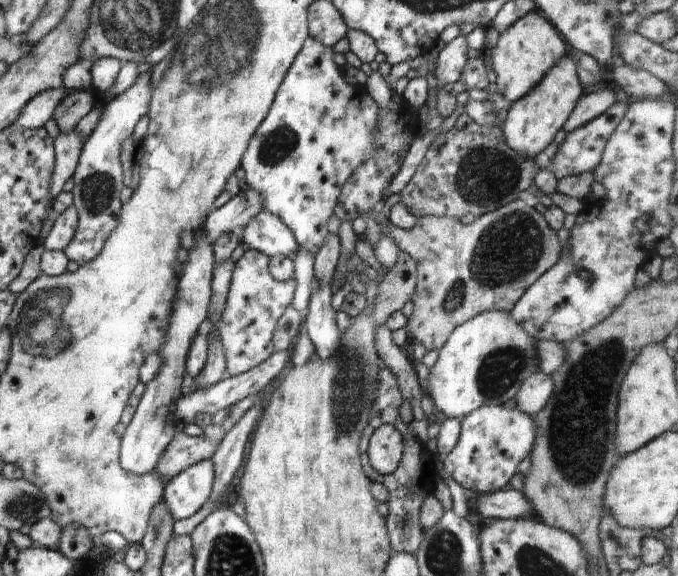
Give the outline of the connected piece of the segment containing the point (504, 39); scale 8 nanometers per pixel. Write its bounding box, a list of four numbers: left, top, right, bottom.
[486,10,566,104]

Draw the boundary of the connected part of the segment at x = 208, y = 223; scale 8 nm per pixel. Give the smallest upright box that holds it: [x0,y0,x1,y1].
[202,189,264,242]

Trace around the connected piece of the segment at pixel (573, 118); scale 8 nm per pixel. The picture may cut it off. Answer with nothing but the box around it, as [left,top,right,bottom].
[563,88,615,133]

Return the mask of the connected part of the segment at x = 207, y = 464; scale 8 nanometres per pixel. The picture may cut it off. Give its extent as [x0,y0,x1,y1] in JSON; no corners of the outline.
[163,458,214,521]

